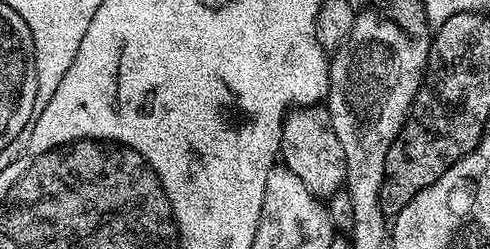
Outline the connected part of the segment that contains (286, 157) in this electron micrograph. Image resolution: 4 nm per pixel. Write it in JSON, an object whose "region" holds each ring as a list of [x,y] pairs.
{"region":[[[322,106],[293,111],[285,119],[283,139],[280,142],[281,159],[288,170],[306,185],[319,200],[327,200],[339,193],[346,184],[346,158],[337,133],[329,124],[329,114]]]}

